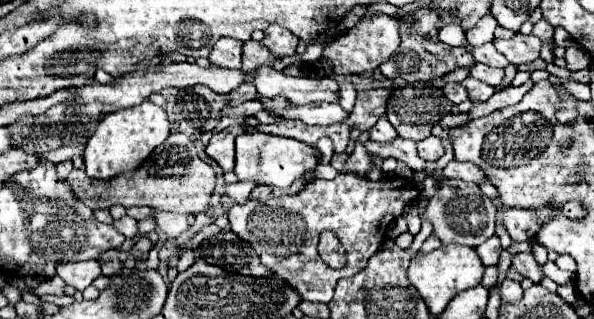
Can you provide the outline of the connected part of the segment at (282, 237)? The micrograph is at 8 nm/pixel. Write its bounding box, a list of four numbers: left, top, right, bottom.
[229,173,419,303]

